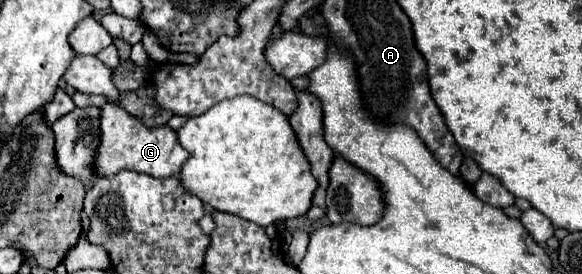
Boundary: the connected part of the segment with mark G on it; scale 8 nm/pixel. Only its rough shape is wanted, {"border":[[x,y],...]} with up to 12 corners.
{"border":[[101,106],[93,172],[177,176],[185,150],[169,126],[145,128]]}

